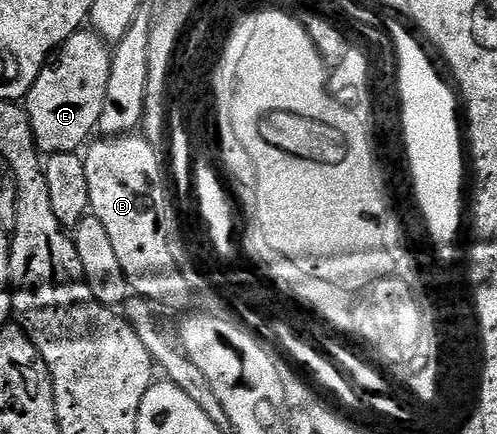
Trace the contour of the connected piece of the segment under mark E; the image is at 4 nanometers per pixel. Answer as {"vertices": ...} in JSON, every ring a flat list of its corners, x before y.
{"vertices":[[79,30,67,37,67,41,57,48,23,100,37,149,42,156,62,155,68,151,77,153,90,142,89,134,97,131,99,112,103,109,103,101,107,97,107,77,111,77,111,47,96,31]]}

